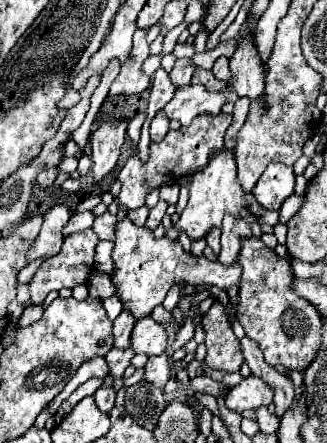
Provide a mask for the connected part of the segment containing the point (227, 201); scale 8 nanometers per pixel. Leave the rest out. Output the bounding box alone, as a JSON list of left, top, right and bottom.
[175,150,266,242]

